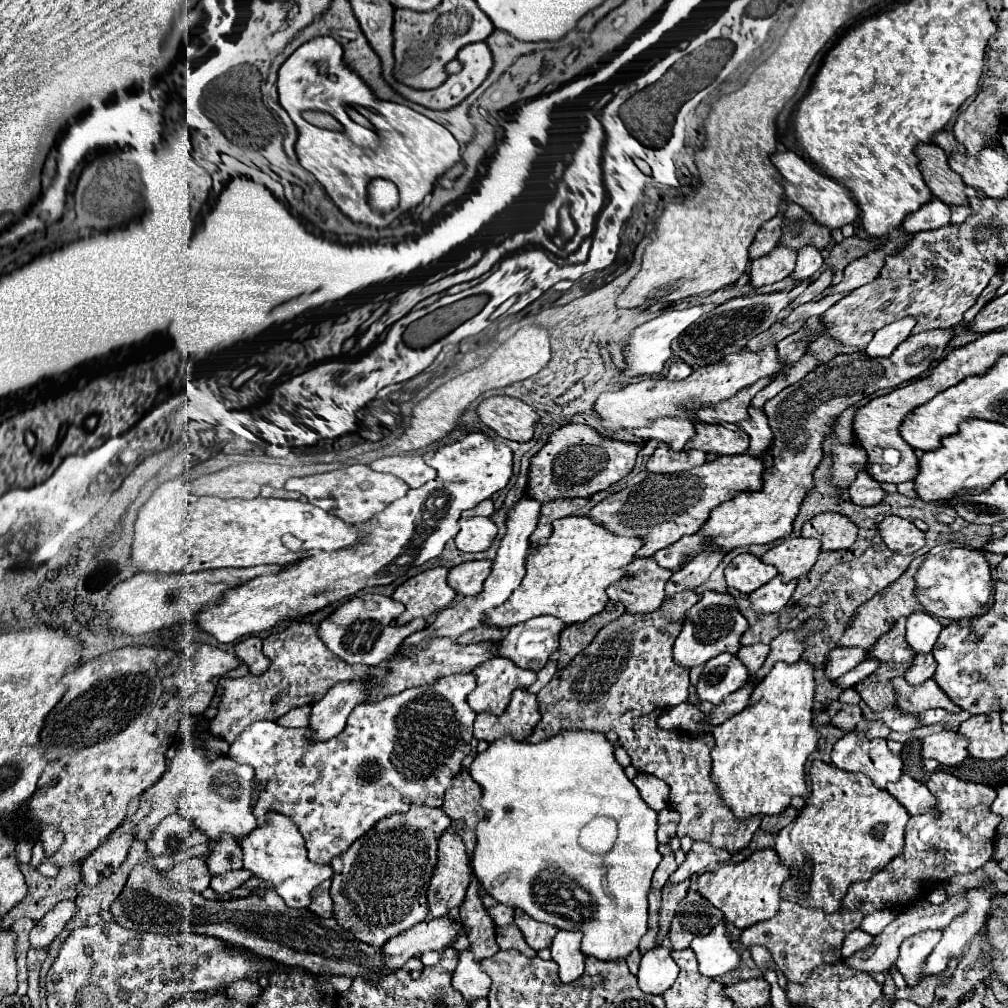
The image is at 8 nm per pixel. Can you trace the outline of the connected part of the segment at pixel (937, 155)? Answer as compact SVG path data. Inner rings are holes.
M918 143L914 151L920 159L918 169L936 197L940 197L948 205L968 203L964 181L960 181L960 175L950 169L948 155L938 145Z

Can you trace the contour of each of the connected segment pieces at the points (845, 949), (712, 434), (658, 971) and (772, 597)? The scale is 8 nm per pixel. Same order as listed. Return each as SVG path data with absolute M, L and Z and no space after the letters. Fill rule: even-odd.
M856 929L852 933L848 933L848 937L842 943L842 959L848 959L850 955L854 955L858 949L864 949L864 945L872 943L872 935Z
M696 423L696 437L688 441L686 449L700 449L716 455L740 455L748 449L750 437L736 423Z
M660 945L642 955L638 985L644 993L662 995L678 977L678 965L670 957L670 949Z
M776 575L772 581L768 581L766 585L762 585L760 589L750 593L752 607L760 613L776 613L776 611L786 607L796 585L798 585L796 579L786 583L786 581L782 581L780 575Z

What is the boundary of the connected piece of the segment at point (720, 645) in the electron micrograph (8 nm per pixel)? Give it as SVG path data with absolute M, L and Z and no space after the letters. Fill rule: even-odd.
M704 591L700 595L700 601L686 611L684 627L674 643L674 661L684 667L694 667L694 665L704 665L708 659L720 653L736 655L740 649L740 637L746 631L748 631L748 621L738 611L734 595Z

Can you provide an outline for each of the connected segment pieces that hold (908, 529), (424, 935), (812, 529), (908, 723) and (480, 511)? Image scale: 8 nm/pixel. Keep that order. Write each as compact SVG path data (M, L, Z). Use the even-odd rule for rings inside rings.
M884 517L878 525L880 537L888 545L888 549L904 555L912 555L924 547L924 533L908 519L902 517Z
M448 917L422 921L412 929L388 939L380 953L390 971L398 971L410 957L422 955L426 951L440 951L448 947L460 935L460 923L450 921Z
M820 513L804 523L802 537L814 537L822 543L822 551L848 549L856 541L858 527L840 513Z
M866 705L862 707L862 717L868 721L882 721L888 729L892 731L912 731L918 727L918 719L916 715L900 715L894 709L886 709L884 713L874 713L872 709L868 709Z
M486 499L486 501L482 501L482 503L478 503L476 507L472 507L470 511L464 511L462 515L466 517L470 517L470 515L484 515L484 517L490 517L494 513L494 505L492 505L492 501L490 499Z

